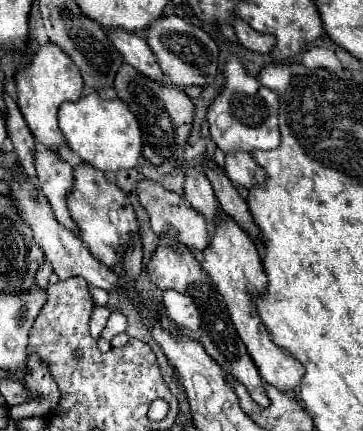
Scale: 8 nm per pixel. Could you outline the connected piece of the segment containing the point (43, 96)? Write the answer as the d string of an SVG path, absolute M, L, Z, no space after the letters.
M58 45L40 47L38 53L32 57L32 63L16 75L16 89L18 89L18 107L36 139L36 143L48 149L60 149L66 145L66 139L58 127L58 107L64 101L78 101L82 97L82 77L72 59L58 49Z

